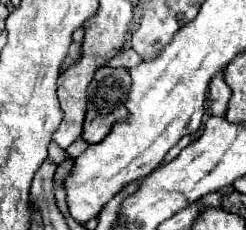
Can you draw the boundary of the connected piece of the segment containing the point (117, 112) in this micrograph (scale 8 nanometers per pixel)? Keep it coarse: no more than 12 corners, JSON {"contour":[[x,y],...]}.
{"contour":[[102,67],[88,89],[82,137],[100,143],[128,119],[128,69]]}

